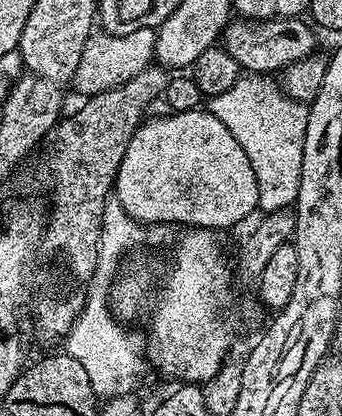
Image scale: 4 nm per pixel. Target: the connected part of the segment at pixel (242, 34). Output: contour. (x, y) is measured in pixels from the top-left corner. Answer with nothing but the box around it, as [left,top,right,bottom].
[223,18,318,73]

